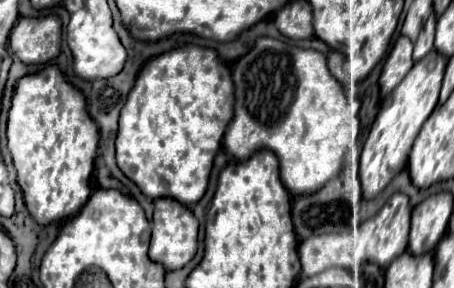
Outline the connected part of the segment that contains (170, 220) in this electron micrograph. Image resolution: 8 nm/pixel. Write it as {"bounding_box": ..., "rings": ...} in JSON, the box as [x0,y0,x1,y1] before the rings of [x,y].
{"bounding_box":[150,198,198,270],"rings":[[[156,198],[154,200],[154,218],[152,218],[152,240],[150,240],[150,258],[164,264],[166,270],[176,270],[186,266],[198,248],[198,220],[192,210],[174,200],[174,198]]]}

